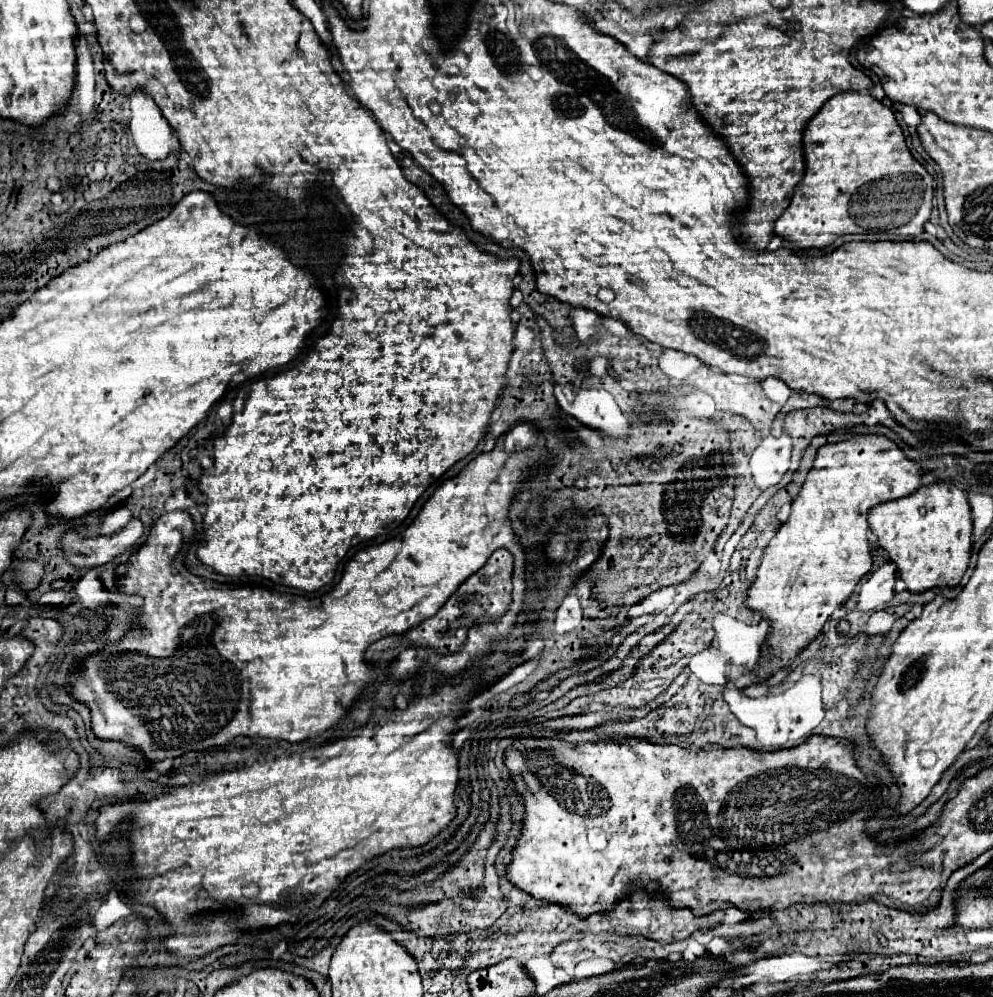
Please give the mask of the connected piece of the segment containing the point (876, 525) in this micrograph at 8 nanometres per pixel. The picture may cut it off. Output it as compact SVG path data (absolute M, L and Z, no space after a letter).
M933 482L917 488L913 494L873 506L869 526L879 546L889 552L901 578L911 592L923 592L937 586L957 586L971 556L973 518L967 494L951 482Z

